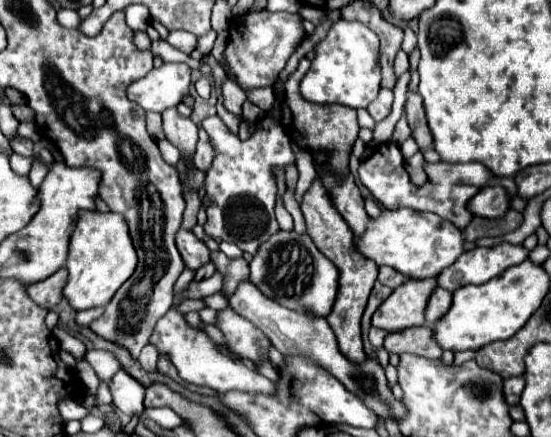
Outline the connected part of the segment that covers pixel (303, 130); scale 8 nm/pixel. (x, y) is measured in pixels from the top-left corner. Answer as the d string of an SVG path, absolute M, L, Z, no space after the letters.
M299 62L297 70L289 76L287 84L285 84L285 100L281 104L281 114L283 114L283 126L285 132L289 134L289 138L303 150L307 150L313 158L317 158L319 154L327 154L327 160L323 164L315 162L315 168L329 168L333 174L337 174L339 178L349 174L349 154L353 148L353 142L357 140L359 134L359 124L357 124L357 116L355 110L345 108L341 104L309 104L301 92L299 92L299 84L301 84L301 76L305 76L305 72L309 70L309 62Z

